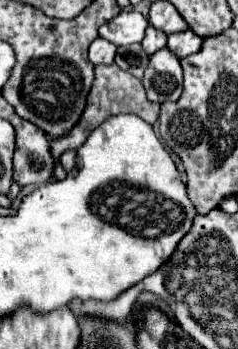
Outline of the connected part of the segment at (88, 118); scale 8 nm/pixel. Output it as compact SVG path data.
M110 64L110 66L96 66L96 78L94 78L94 84L92 84L92 90L88 94L86 108L84 108L80 120L76 122L76 126L68 134L64 134L60 138L50 138L50 154L52 154L54 162L56 162L54 170L52 170L52 178L56 178L56 180L66 178L66 170L60 166L60 154L64 150L76 150L90 136L90 132L94 128L98 128L106 118L116 116L116 114L126 114L126 112L140 116L148 124L154 124L158 120L158 116L160 116L160 106L146 98L142 82L138 78L134 78L132 74L120 70L114 64Z

